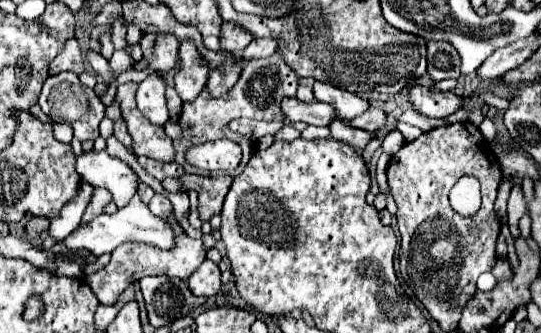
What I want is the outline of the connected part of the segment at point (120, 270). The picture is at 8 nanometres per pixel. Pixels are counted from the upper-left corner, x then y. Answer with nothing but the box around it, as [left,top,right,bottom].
[85,225,205,305]

